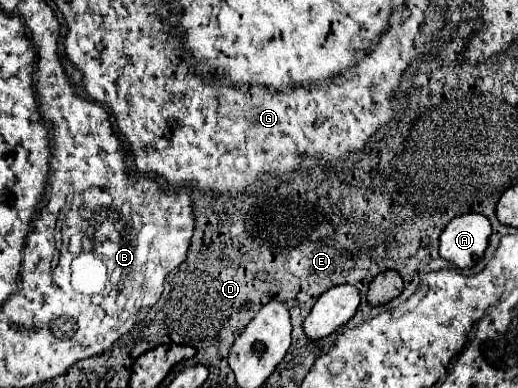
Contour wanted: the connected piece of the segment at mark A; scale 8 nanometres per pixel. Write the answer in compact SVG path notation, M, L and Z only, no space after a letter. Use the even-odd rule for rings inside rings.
M460 215L440 235L440 257L460 269L472 267L484 255L490 233L490 221L484 215Z

